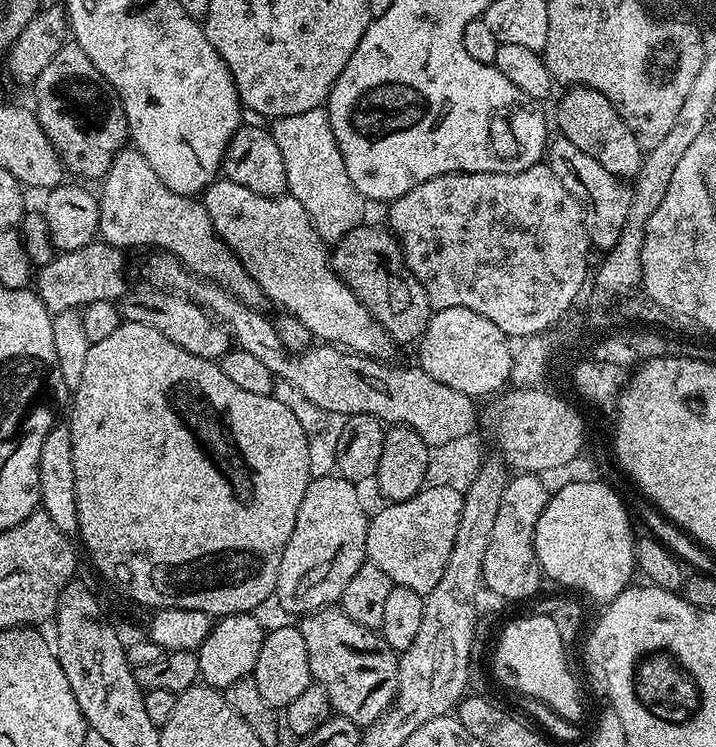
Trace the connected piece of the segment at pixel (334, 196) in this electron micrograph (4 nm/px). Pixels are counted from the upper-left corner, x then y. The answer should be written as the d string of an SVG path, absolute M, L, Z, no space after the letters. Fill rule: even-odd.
M323 107L272 120L270 131L274 142L278 142L278 150L282 150L282 162L286 162L288 192L302 202L312 225L325 242L338 241L363 224L381 223L381 205L348 188L350 174L346 174L346 162L342 162L338 142L334 142L334 130L330 130L330 118Z

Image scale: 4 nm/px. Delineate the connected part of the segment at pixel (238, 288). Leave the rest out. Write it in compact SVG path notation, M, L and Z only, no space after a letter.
M125 146L114 158L110 170L99 185L99 239L121 250L144 248L174 254L189 272L222 286L246 306L260 310L266 304L264 291L250 278L246 266L233 254L230 246L214 230L206 206L195 196L174 194L154 174L150 162L135 147Z

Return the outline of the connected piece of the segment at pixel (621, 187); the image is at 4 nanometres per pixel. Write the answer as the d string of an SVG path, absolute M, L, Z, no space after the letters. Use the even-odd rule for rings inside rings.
M557 135L549 143L546 163L554 170L554 174L558 174L558 178L562 178L562 186L566 186L566 190L570 190L570 194L574 194L582 206L589 245L593 249L600 248L599 250L612 248L614 242L618 242L618 234L622 234L622 226L630 210L632 194L629 185L621 177L610 174L610 170L598 166L590 154L582 154L582 150L578 150L574 142L565 136Z

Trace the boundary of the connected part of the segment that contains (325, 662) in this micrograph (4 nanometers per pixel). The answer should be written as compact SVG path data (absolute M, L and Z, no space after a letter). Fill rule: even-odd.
M339 606L320 608L317 612L309 612L299 621L298 627L302 639L306 641L306 654L310 654L310 674L313 681L330 694L333 709L339 715L350 718L361 730L369 726L391 708L396 701L398 690L398 653L385 642L379 631L354 622Z

